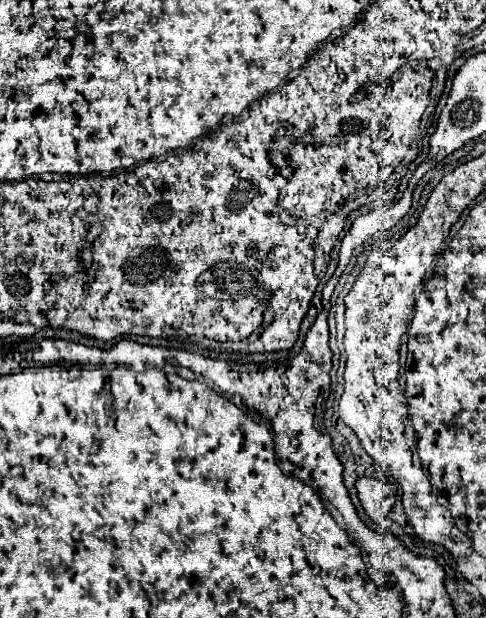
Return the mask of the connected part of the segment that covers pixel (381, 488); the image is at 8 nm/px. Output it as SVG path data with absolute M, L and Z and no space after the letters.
M364 476L364 478L358 478L356 490L358 490L358 500L360 500L364 512L372 520L384 522L396 502L396 484L380 482L376 478Z

